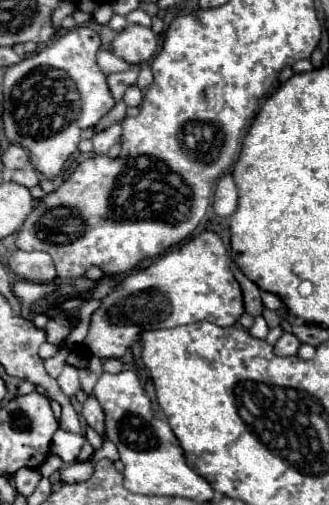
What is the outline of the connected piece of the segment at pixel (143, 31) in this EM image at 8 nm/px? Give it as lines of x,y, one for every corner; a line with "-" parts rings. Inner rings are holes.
129,24
113,40
113,52
129,64
143,64
157,54
159,42
151,28

